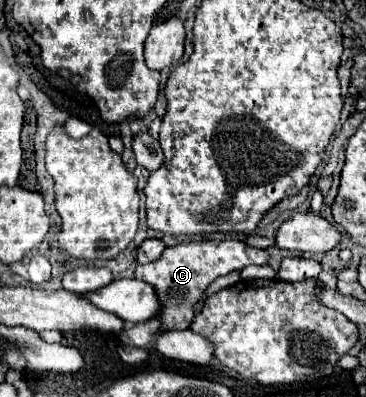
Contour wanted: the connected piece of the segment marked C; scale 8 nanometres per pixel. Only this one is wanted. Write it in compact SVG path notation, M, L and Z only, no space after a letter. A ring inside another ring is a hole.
M234 238L180 242L176 246L166 248L156 262L138 264L134 270L134 276L138 280L152 284L156 290L160 290L160 302L164 304L164 316L158 316L158 318L162 320L162 330L186 330L194 318L192 306L198 302L206 286L214 282L216 278L226 276L234 270L242 270L250 264L256 264L256 266L270 264L268 250L252 248L244 244L242 240L234 240Z

